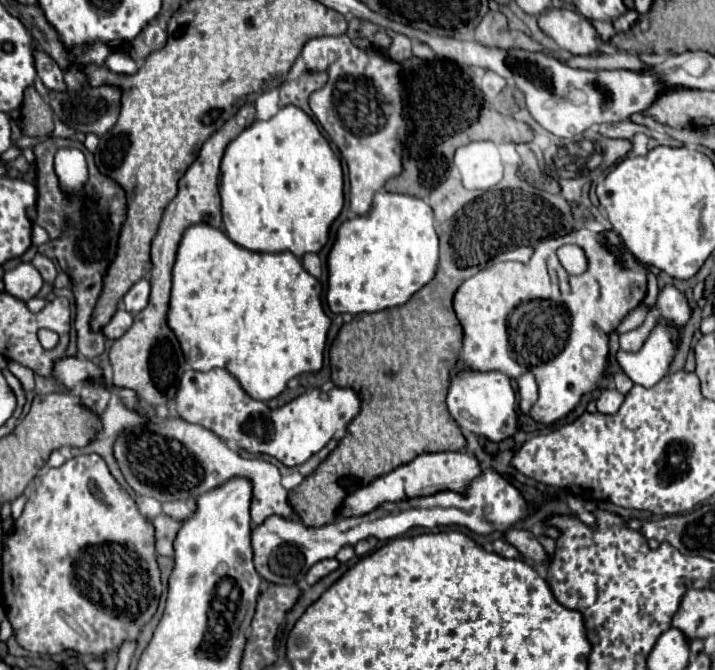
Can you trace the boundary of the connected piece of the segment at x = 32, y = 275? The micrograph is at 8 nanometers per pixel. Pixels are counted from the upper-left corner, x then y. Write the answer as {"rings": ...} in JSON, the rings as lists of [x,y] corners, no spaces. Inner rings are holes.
{"rings":[[[19,264],[17,268],[5,272],[3,282],[5,282],[5,292],[21,300],[29,300],[37,296],[43,286],[43,278],[39,270],[35,270],[35,266],[31,264]]]}

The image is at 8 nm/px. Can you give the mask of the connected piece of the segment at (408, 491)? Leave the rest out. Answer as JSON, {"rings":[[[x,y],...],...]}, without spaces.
{"rings":[[[437,452],[437,454],[421,454],[413,462],[395,468],[393,472],[373,480],[369,486],[363,486],[349,494],[341,506],[341,516],[359,516],[375,510],[383,502],[399,502],[405,498],[415,498],[415,496],[429,496],[439,490],[455,490],[463,492],[465,486],[479,476],[481,466],[477,458],[473,458],[467,452]]]}

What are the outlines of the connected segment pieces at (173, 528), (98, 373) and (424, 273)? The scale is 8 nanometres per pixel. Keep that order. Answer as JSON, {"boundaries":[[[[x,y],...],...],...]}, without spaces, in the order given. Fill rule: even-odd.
{"boundaries":[[[[155,516],[151,518],[151,524],[155,528],[155,550],[159,556],[173,556],[173,540],[179,530],[179,522],[171,516]]],[[[63,358],[63,360],[57,360],[57,362],[55,362],[53,376],[55,376],[55,380],[59,380],[63,386],[67,386],[69,390],[73,390],[77,382],[103,378],[103,370],[101,370],[99,366],[95,366],[91,360]]],[[[379,190],[373,198],[373,208],[365,216],[355,216],[339,226],[337,240],[329,254],[327,304],[333,314],[379,312],[385,308],[401,306],[427,282],[431,282],[431,278],[435,278],[437,266],[439,266],[439,236],[435,232],[433,208],[415,196]]]]}

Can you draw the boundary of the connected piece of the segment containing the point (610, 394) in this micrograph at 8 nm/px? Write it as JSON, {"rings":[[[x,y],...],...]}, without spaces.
{"rings":[[[609,388],[609,390],[603,390],[599,400],[597,400],[597,410],[601,414],[617,414],[617,410],[621,408],[623,404],[623,394],[619,394],[615,388]]]}

